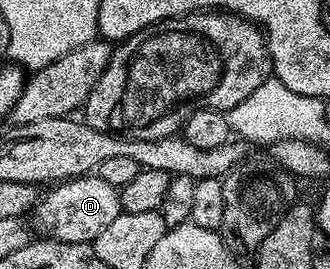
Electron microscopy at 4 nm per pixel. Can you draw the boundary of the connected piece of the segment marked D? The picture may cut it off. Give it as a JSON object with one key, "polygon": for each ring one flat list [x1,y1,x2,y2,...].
{"polygon":[[95,175,73,177,70,181,53,184,41,196,34,210,34,218,40,224,45,238,62,243,90,243,109,223,114,223,122,212,120,191,106,179]]}

